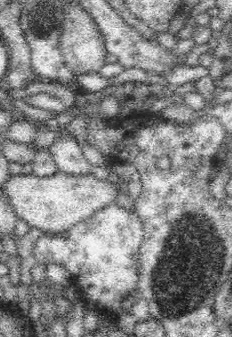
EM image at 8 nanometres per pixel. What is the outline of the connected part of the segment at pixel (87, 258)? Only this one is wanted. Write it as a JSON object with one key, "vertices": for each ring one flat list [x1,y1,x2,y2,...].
{"vertices":[[109,203,99,213,73,225,67,239,43,235,33,249,37,265,63,265,71,273,71,285,81,291,81,299,91,309,97,309,101,317,119,317,121,311,129,311,135,303,139,281,139,253,145,233,139,215,125,211,117,203]]}

